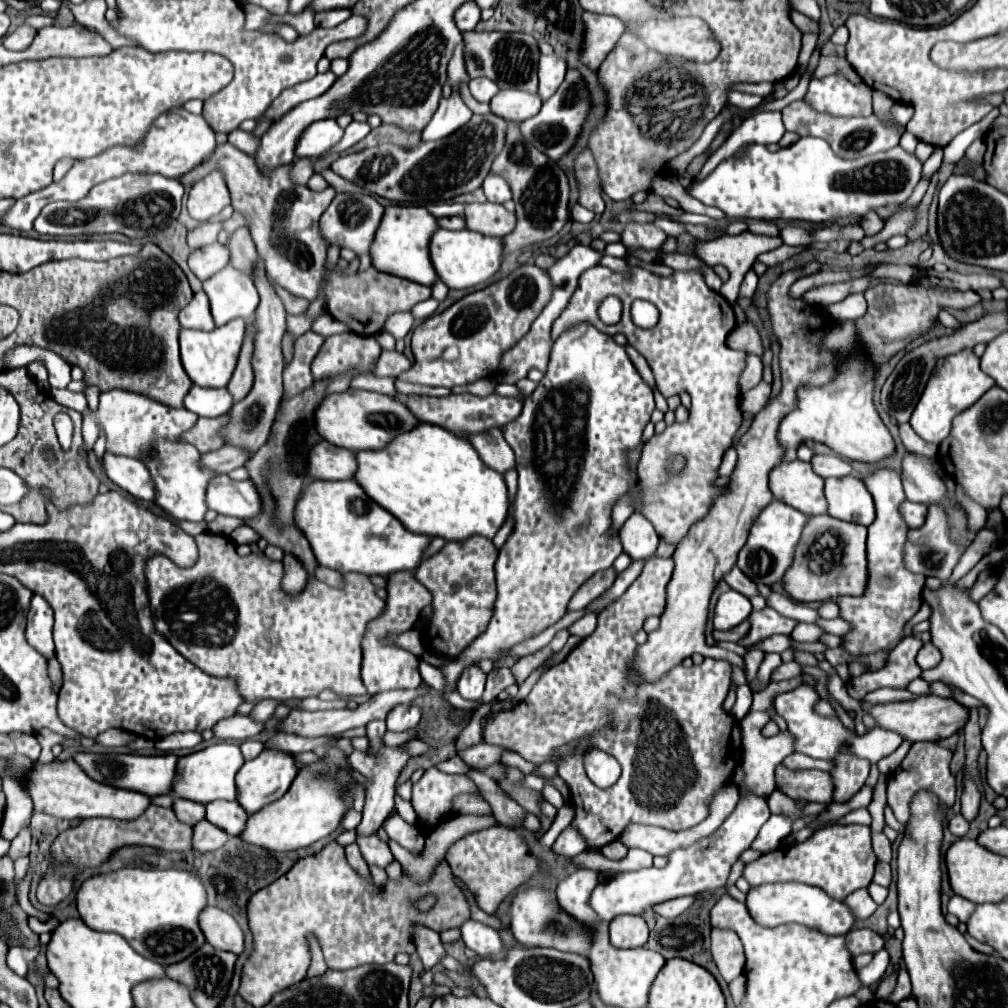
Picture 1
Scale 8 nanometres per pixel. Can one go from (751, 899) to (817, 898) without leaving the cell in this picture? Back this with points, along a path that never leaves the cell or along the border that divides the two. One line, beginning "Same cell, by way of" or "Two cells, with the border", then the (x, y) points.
Same cell, by way of (781, 899), (801, 893)

